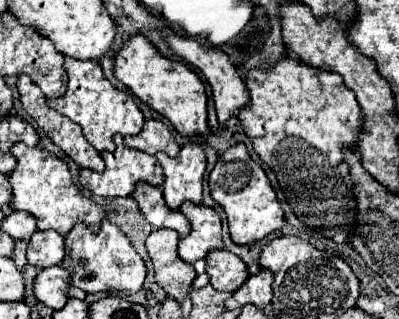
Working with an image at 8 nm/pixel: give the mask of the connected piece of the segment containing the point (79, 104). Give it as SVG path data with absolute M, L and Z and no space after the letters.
M66 57L64 69L66 69L66 73L68 73L68 89L66 89L66 93L64 93L60 99L50 99L48 105L50 105L52 109L56 109L58 113L66 115L68 119L72 119L74 123L78 123L78 125L82 127L82 131L84 131L84 137L94 145L94 149L98 149L98 151L114 151L116 145L114 145L112 137L114 137L116 133L120 133L120 135L126 137L126 135L136 135L136 133L142 129L142 125L144 125L144 115L142 115L142 111L138 109L138 105L134 103L132 95L128 95L128 93L116 89L116 87L104 77L102 67L100 67L98 61L80 61L80 59L70 59L70 57Z

